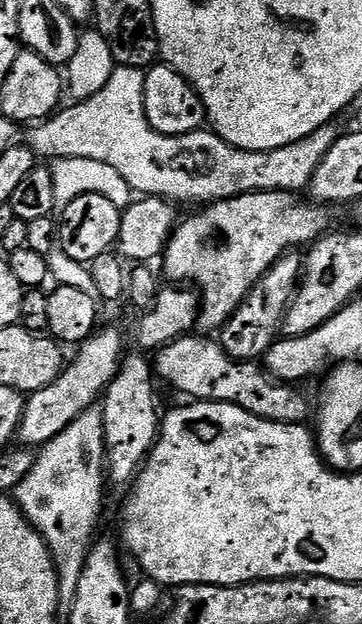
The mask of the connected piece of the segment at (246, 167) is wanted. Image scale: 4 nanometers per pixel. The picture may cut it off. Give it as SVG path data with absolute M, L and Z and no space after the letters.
M116 67L110 74L110 82L106 82L106 86L102 86L102 90L98 90L93 96L86 96L77 99L77 104L72 104L61 107L59 111L48 117L39 125L40 128L32 136L30 141L30 147L37 157L55 158L57 160L62 159L74 159L81 162L87 162L90 159L99 161L101 164L105 163L110 167L118 170L119 174L122 174L126 182L132 188L133 193L139 194L141 197L145 196L159 196L160 199L169 202L177 202L176 200L204 200L200 202L215 202L217 200L229 200L231 196L244 196L247 192L294 192L297 194L303 193L311 185L314 174L318 170L318 166L322 162L322 158L326 158L326 154L330 150L330 146L334 146L336 137L338 135L337 125L335 123L323 124L318 130L314 130L314 134L310 134L306 138L302 138L298 142L294 142L290 146L282 146L278 150L270 150L269 152L247 152L241 148L235 148L226 143L221 136L216 135L211 130L201 130L199 132L191 132L185 136L163 136L158 134L158 130L154 130L150 126L150 122L146 118L146 110L144 109L144 91L146 90L146 82L144 81L145 69L142 68L122 68Z

